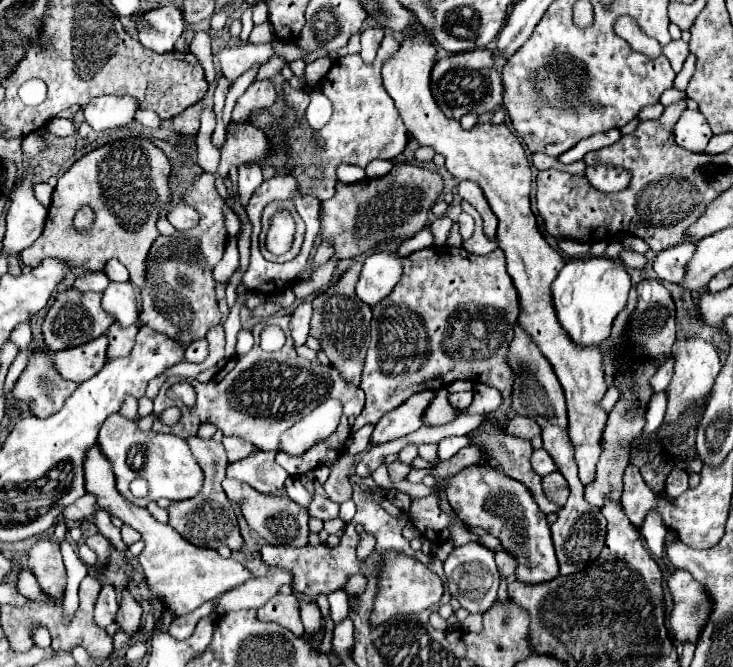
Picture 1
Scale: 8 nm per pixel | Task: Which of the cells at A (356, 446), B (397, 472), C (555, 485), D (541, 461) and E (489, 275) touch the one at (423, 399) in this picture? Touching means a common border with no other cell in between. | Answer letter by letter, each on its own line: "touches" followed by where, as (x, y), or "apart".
A: touches (371, 434)
B: apart
C: apart
D: apart
E: touches (403, 402)

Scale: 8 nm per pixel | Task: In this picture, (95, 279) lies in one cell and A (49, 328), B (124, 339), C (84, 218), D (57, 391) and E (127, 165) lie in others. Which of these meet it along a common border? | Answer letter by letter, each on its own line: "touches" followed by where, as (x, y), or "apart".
A: touches (85, 291)
B: apart
C: apart
D: apart
E: touches (92, 270)

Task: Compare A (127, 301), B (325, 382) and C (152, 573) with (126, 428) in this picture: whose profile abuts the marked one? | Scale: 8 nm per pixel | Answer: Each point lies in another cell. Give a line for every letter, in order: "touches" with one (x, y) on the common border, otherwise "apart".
A: apart
B: touches (169, 432)
C: touches (115, 478)

